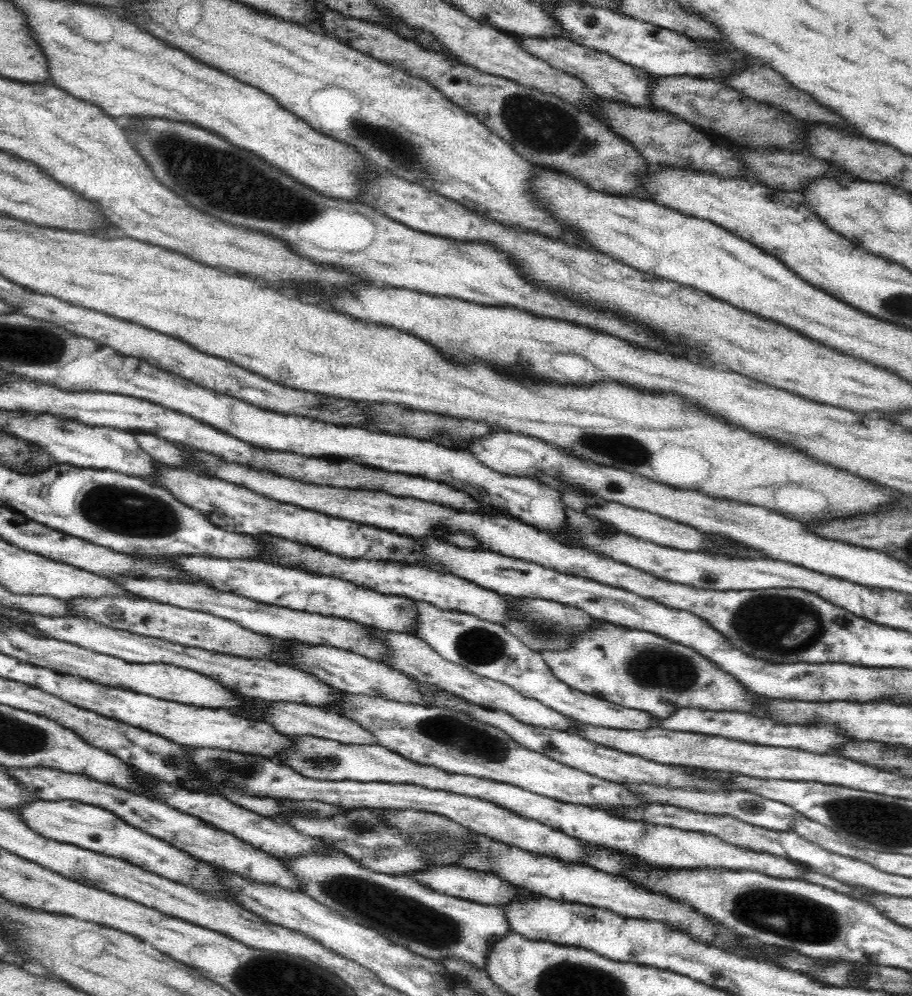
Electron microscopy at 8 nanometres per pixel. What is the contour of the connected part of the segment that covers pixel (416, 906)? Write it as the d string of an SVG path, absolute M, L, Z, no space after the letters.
M312 853L300 858L282 857L279 859L303 884L303 892L320 904L325 904L328 908L354 919L358 924L377 930L394 944L402 945L413 953L434 962L456 960L470 965L475 970L487 972L487 956L491 948L511 931L505 909L502 907L481 905L469 900L438 894L402 875L382 874L366 867L360 867L356 861L350 860L346 855Z

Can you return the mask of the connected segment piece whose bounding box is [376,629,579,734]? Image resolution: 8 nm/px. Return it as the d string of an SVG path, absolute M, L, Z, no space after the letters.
M376 629L376 633L385 638L389 646L389 667L399 670L426 685L436 685L439 689L451 692L459 698L478 705L483 709L498 710L512 716L518 722L530 727L570 732L579 734L579 723L561 712L548 708L545 704L532 698L522 696L507 684L484 678L479 674L470 672L458 664L443 659L427 642L410 633L392 633Z

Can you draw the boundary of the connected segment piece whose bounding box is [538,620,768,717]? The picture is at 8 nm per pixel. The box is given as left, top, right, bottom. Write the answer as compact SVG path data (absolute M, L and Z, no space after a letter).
M593 620L593 624L588 629L572 634L568 648L538 650L538 653L544 659L544 663L550 667L553 675L568 687L626 708L650 712L652 702L658 700L658 702L669 702L676 709L692 707L702 711L738 712L756 717L768 717L767 704L765 704L768 698L750 692L737 681L735 676L724 672L718 665L698 654L693 648L682 646L652 632Z

